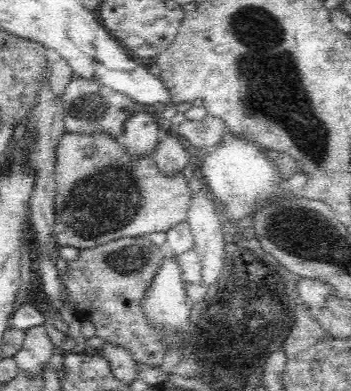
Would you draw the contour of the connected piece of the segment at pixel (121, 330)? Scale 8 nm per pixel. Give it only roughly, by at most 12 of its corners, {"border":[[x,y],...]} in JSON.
{"border":[[146,237],[69,261],[77,317],[159,368],[140,303],[165,257]]}

